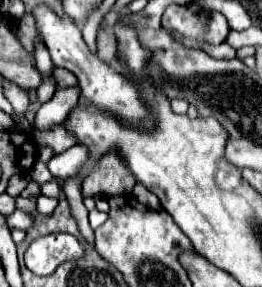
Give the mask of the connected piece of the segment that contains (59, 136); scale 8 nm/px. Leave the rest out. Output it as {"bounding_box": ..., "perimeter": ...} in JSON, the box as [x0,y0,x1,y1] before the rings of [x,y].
{"bounding_box":[32,123,76,153],"perimeter":[[[58,123],[58,125],[52,125],[50,129],[34,129],[32,131],[32,139],[36,145],[48,145],[52,147],[56,153],[60,151],[66,151],[68,147],[76,145],[76,137],[64,127],[64,123]]]}

